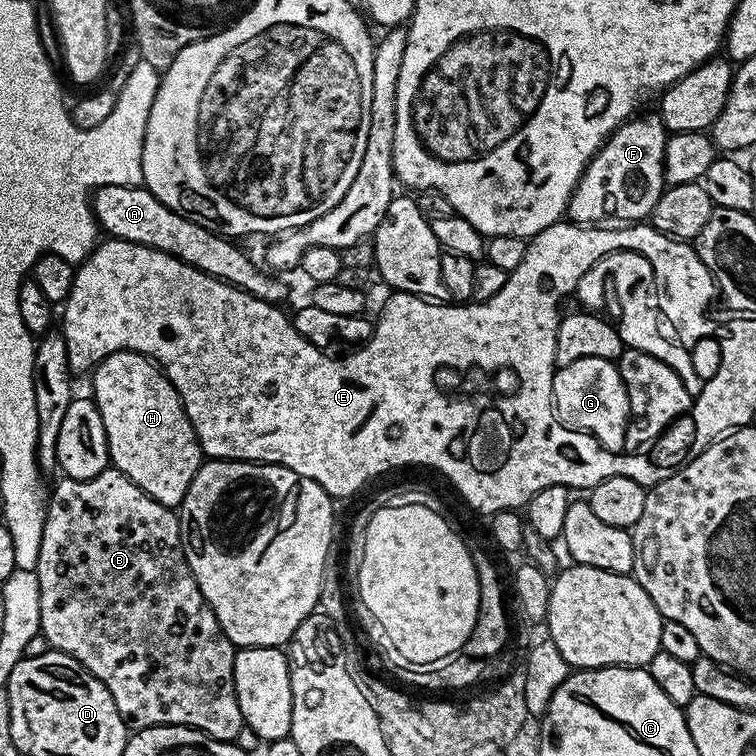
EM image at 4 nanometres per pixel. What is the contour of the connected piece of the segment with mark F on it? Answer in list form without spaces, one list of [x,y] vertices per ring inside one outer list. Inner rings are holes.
[[[633,115],[631,118],[619,124],[608,135],[603,146],[592,156],[592,160],[584,167],[580,175],[580,181],[576,184],[571,198],[568,199],[567,219],[574,224],[596,226],[599,220],[624,220],[620,222],[632,222],[628,220],[640,220],[651,217],[658,198],[665,190],[664,183],[664,155],[666,154],[666,142],[670,135],[659,115],[640,116]]]

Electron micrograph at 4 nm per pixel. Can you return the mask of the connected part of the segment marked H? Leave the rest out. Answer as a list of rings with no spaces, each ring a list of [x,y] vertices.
[[[115,352],[104,357],[91,373],[91,399],[96,402],[98,414],[102,414],[102,426],[106,426],[108,439],[108,458],[111,467],[117,468],[122,475],[130,478],[150,498],[162,506],[176,510],[186,498],[186,490],[194,474],[202,463],[200,443],[196,431],[184,412],[184,403],[176,392],[175,386],[159,367],[147,356],[137,352]]]

